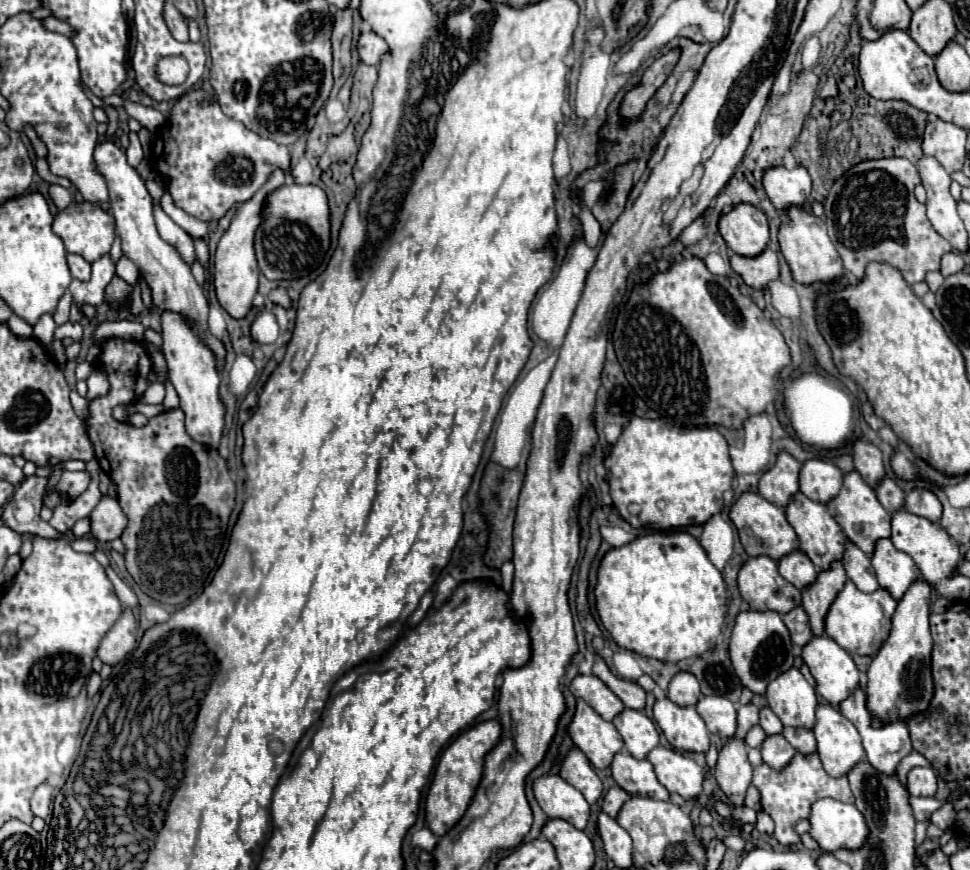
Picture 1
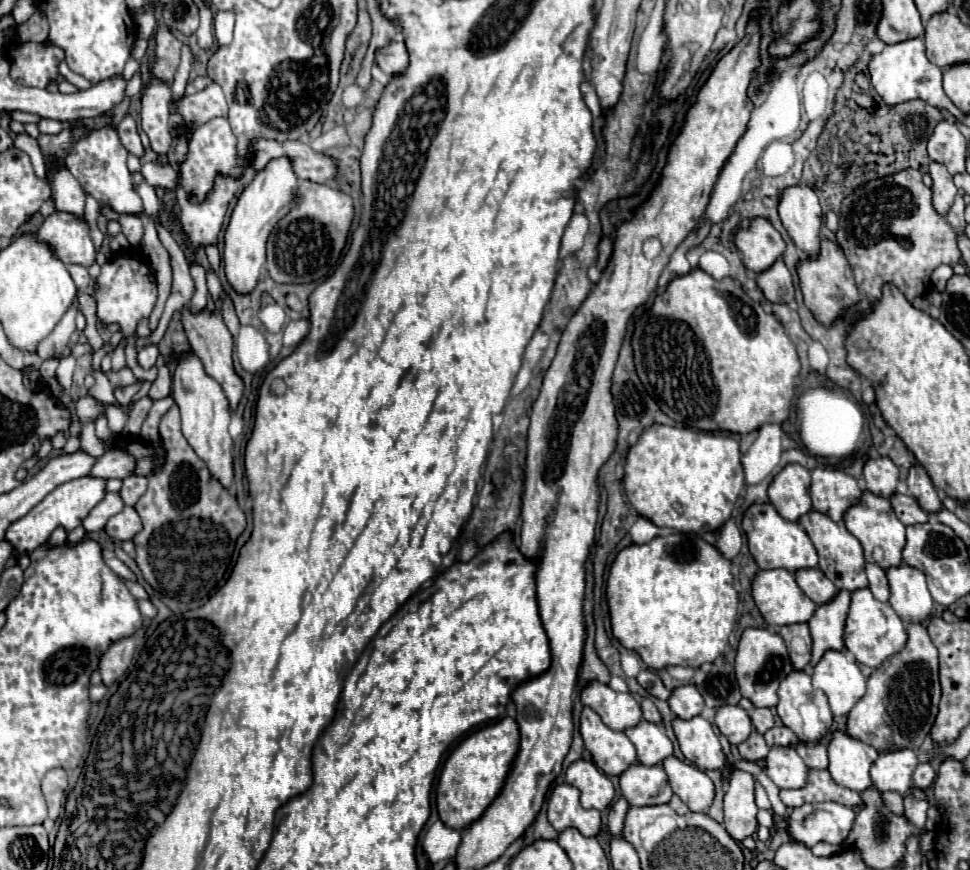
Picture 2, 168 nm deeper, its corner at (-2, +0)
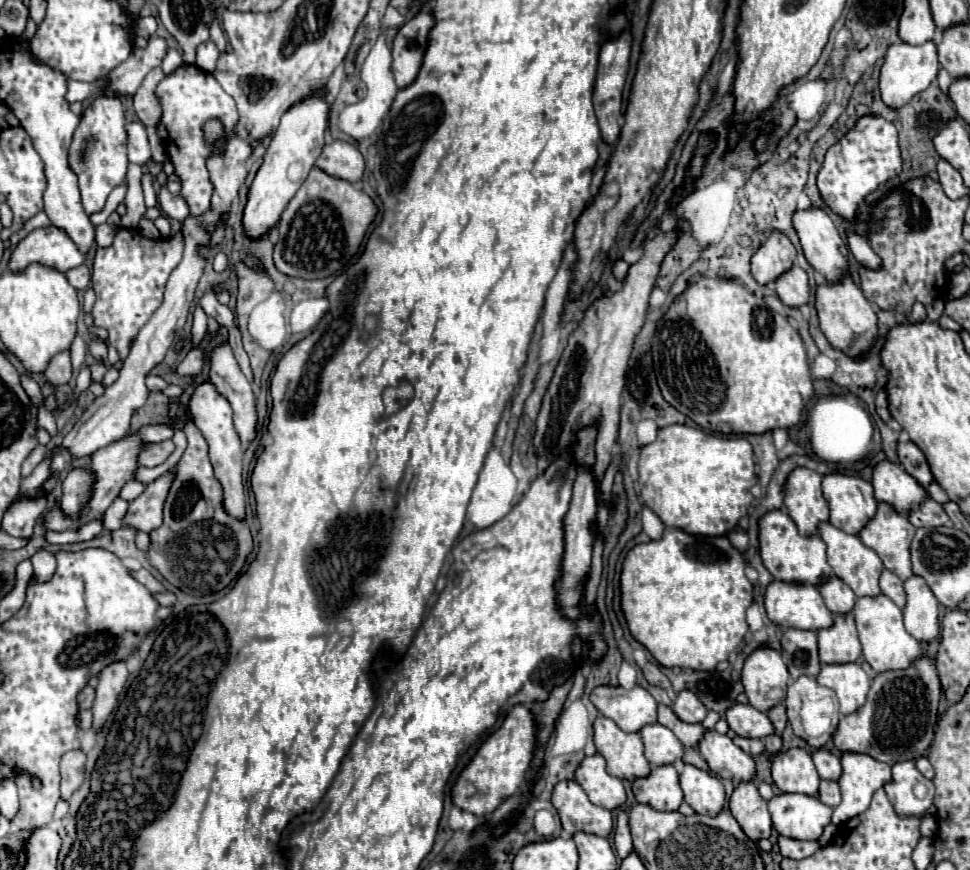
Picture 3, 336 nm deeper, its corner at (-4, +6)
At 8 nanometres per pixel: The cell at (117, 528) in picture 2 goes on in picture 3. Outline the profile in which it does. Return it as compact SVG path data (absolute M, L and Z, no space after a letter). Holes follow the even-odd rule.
M166 472L154 482L150 482L148 488L134 502L130 502L130 510L124 518L126 526L144 532L152 532L154 528L158 528L162 524L162 506L166 502L172 480L174 474Z

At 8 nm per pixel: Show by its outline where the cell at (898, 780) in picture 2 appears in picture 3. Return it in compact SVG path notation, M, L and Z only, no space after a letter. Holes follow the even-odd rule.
M912 760L892 766L892 784L884 786L898 816L924 818L934 800L934 784L926 780Z

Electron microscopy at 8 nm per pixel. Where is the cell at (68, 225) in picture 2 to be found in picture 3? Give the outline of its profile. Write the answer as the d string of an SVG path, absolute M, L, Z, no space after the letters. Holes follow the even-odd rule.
M48 226L32 230L18 242L8 260L8 270L22 272L30 264L42 264L64 274L70 268L84 264L84 254L76 244L72 244L72 240L68 240L66 232L60 232L56 226Z

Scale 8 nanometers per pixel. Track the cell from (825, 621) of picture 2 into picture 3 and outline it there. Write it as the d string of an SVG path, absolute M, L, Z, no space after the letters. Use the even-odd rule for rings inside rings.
M836 616L834 626L818 632L818 648L822 664L848 664L858 662L862 646L858 640L854 616Z

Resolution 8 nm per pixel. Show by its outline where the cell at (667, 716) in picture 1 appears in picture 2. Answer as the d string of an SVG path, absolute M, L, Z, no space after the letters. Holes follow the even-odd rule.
M694 716L690 720L674 718L672 728L678 738L680 750L688 762L696 764L700 770L718 770L724 766L726 758L712 730L712 724L706 718L702 716Z

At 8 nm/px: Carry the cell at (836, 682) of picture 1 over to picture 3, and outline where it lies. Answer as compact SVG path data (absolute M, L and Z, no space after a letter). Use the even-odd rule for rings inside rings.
M824 664L818 674L818 684L836 692L840 700L840 712L852 714L866 702L870 690L870 678L860 664Z

